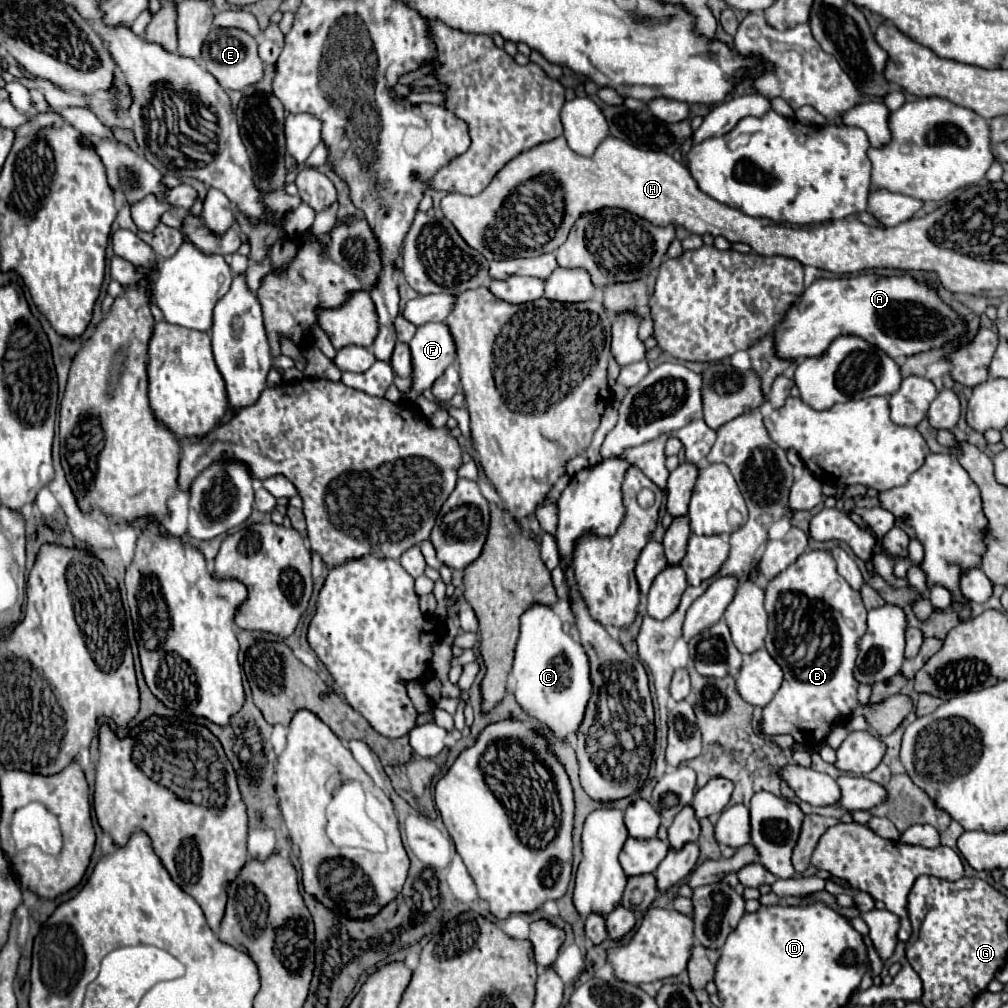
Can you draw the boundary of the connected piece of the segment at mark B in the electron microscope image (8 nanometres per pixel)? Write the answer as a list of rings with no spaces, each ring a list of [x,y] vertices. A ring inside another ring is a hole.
[[[811,550],[769,580],[765,610],[769,614],[765,650],[781,666],[783,686],[763,708],[759,732],[769,738],[789,734],[803,746],[823,742],[837,724],[845,724],[847,716],[851,718],[859,708],[859,680],[853,670],[859,638],[867,632],[867,610],[861,594],[837,574],[831,554]]]

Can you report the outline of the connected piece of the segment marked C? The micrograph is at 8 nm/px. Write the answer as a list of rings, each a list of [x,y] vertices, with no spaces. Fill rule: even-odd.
[[[535,604],[521,616],[521,634],[513,662],[515,700],[521,710],[551,730],[557,738],[575,744],[575,734],[593,696],[587,652],[561,628],[561,618],[549,606]]]

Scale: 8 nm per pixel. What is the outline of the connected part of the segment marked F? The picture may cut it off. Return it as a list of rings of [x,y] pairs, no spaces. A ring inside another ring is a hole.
[[[443,322],[425,324],[417,328],[417,334],[409,342],[411,348],[411,388],[407,398],[417,400],[425,390],[431,390],[433,382],[443,374],[443,370],[455,360],[455,342],[449,328]]]

